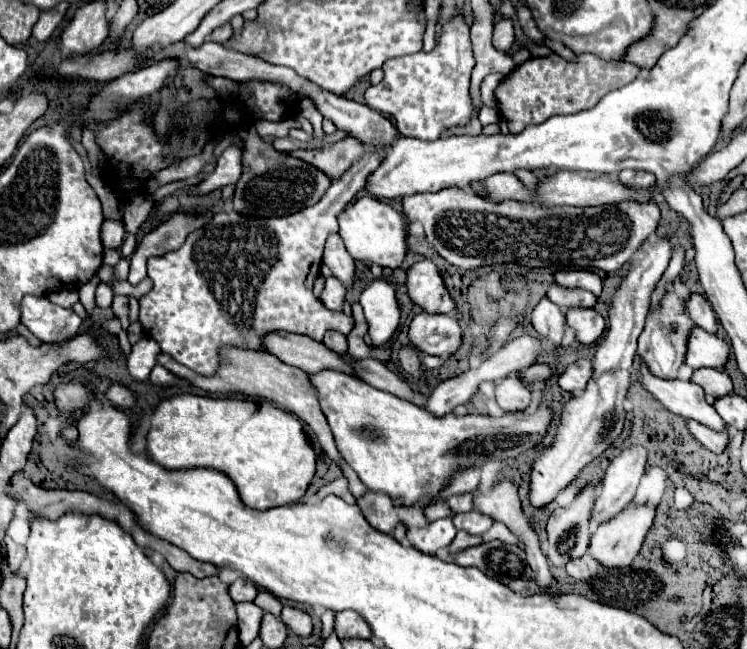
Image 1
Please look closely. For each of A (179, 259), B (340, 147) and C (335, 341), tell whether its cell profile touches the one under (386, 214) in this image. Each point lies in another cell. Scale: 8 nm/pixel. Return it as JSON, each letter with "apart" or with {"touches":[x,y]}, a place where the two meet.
{"A":{"touches":[337,219]},"B":"apart","C":"apart"}

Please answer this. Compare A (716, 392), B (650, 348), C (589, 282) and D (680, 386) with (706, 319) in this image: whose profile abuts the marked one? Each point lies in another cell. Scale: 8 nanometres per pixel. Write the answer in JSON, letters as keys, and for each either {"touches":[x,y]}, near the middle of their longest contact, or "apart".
{"A":"apart","B":{"touches":[689,314]},"C":"apart","D":"apart"}

